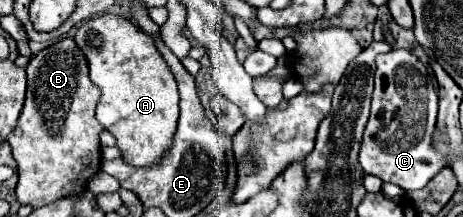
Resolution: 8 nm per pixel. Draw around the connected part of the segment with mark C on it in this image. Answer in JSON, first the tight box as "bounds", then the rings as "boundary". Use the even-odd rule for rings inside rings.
{"bounds":[359,50,443,192],"boundary":[[[391,50],[377,56],[371,116],[359,148],[359,162],[365,174],[393,182],[405,192],[423,188],[443,168],[439,152],[431,146],[437,122],[437,88],[427,70],[409,50]]]}

